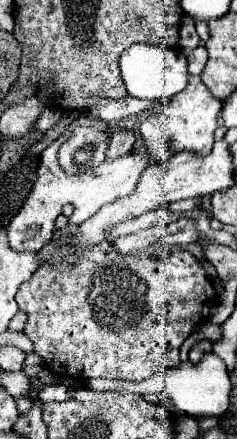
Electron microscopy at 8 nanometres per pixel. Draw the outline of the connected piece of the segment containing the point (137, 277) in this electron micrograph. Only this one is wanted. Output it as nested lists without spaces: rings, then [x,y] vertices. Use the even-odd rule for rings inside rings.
[[[103,241],[99,245],[87,247],[81,251],[81,255],[75,259],[75,263],[69,263],[61,259],[59,263],[43,263],[33,277],[23,283],[17,291],[17,305],[27,315],[27,323],[23,333],[33,341],[33,353],[37,353],[55,375],[69,375],[75,379],[91,379],[91,377],[107,377],[107,379],[125,379],[125,381],[143,381],[149,379],[153,373],[163,371],[165,367],[173,367],[179,363],[179,349],[183,341],[201,325],[207,321],[211,307],[215,305],[215,289],[211,281],[201,271],[197,259],[189,251],[173,251],[169,257],[141,257],[139,253],[117,253],[115,247],[109,241]]]

